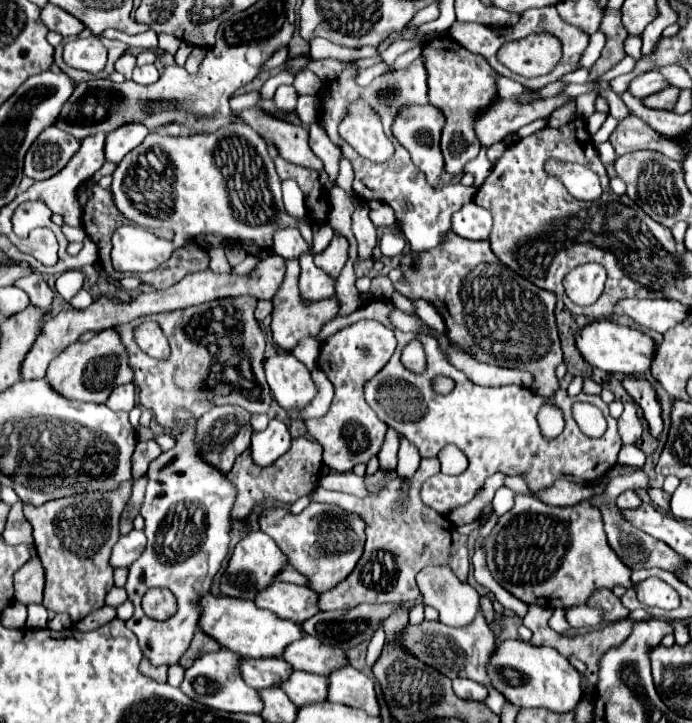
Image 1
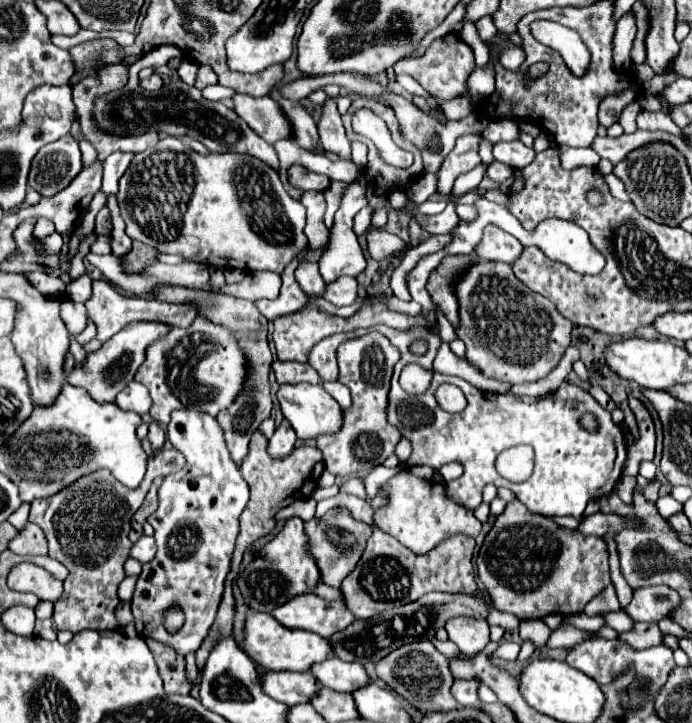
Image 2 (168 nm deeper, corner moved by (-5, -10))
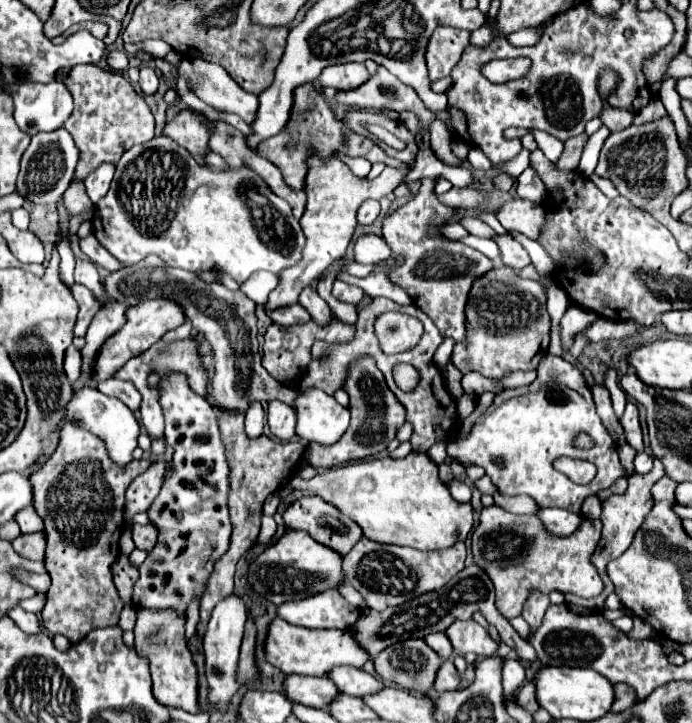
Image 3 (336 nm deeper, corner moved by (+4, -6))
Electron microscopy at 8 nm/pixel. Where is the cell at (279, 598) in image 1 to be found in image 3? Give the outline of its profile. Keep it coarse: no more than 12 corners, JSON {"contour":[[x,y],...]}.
{"contour":[[336,590],[284,602],[294,626],[348,630],[360,616]]}

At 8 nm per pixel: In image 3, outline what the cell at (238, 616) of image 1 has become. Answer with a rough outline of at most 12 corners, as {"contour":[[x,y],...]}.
{"contour":[[268,626],[266,660],[284,674],[326,676],[370,658],[344,630]]}

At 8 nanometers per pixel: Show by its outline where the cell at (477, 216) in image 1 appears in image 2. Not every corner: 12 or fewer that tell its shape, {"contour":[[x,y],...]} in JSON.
{"contour":[[489,224],[477,246],[479,260],[513,264],[523,246]]}

